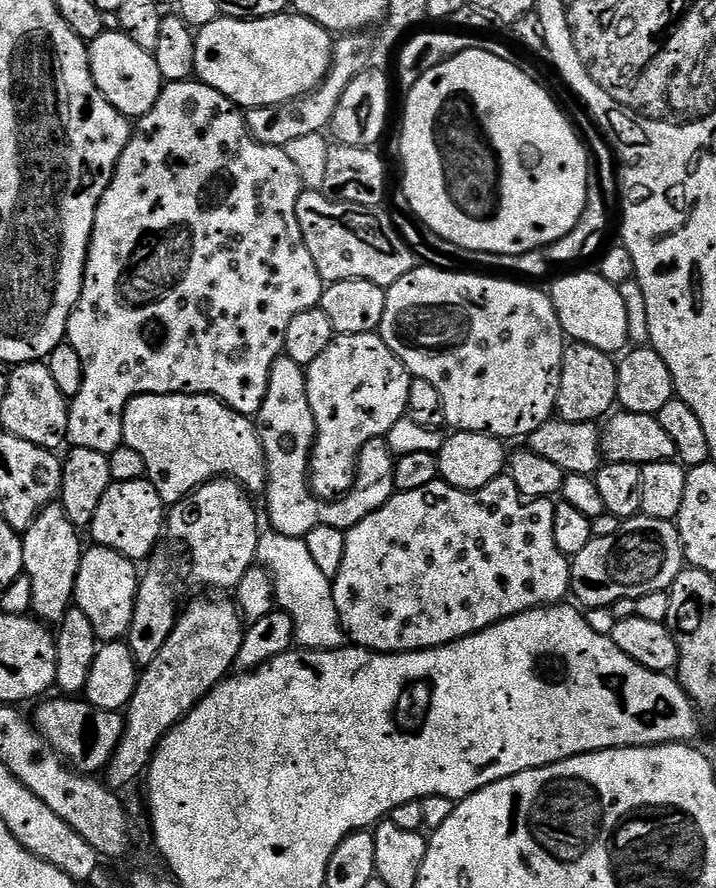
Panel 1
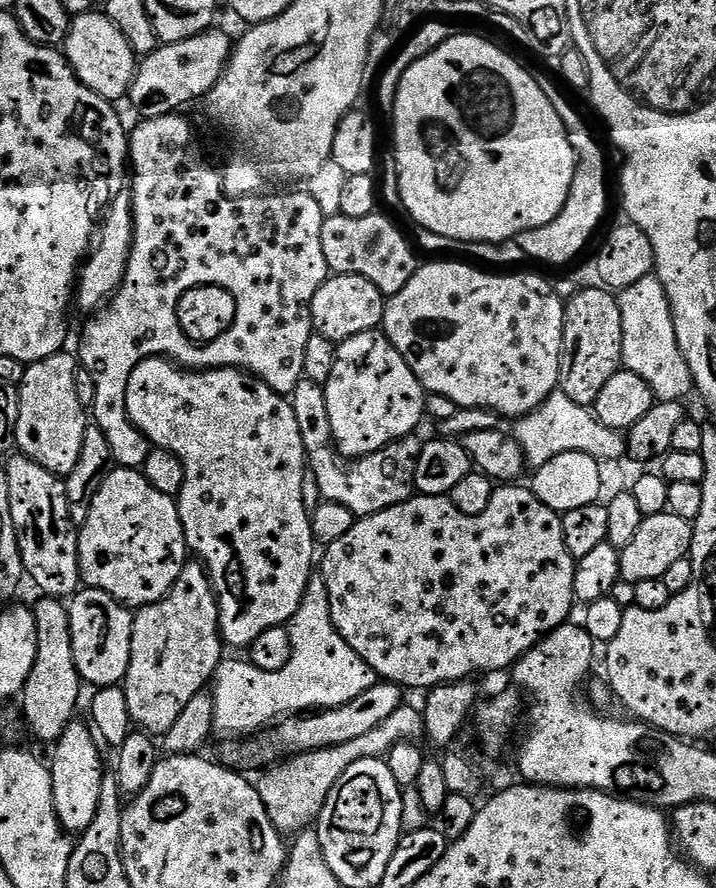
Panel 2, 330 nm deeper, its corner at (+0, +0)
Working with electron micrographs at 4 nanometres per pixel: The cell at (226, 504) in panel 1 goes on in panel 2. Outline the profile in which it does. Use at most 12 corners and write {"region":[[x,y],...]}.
{"region":[[203,563],[132,617],[131,723],[170,731],[222,662]]}

